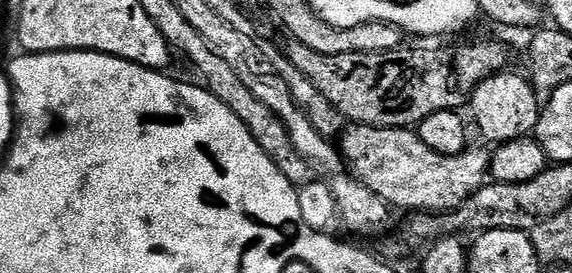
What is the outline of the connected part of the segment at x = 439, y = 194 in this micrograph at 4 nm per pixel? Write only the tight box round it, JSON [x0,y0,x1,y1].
[356,125,491,215]

